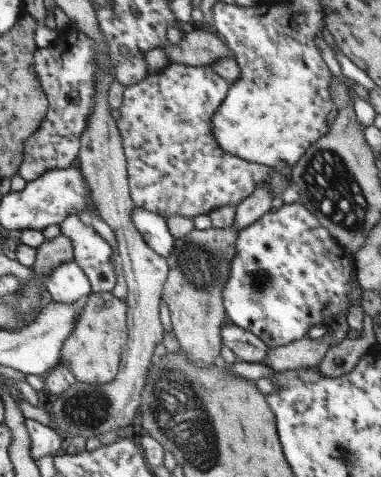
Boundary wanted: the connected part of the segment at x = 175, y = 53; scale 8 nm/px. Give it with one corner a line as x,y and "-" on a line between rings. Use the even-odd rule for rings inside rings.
208,31
202,34
193,34
175,45
171,44
171,41
167,41
159,48
168,56
169,63
213,66
213,61
217,61
217,59
229,56
235,58
229,44
225,40
221,41
219,35
215,36

